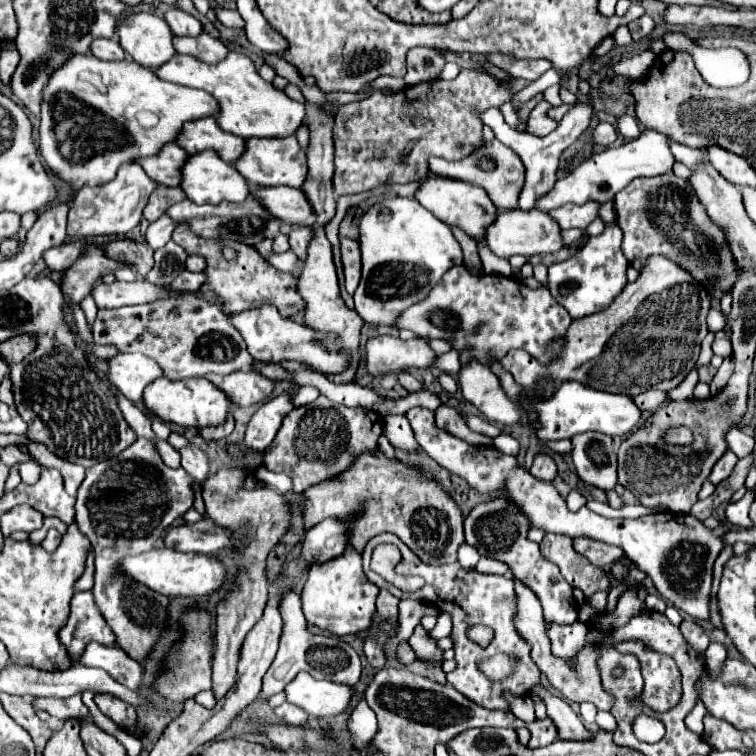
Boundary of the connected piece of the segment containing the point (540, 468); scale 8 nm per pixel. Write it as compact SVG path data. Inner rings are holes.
M540 453L540 455L536 455L536 459L534 459L532 475L534 475L536 479L542 479L542 481L554 481L556 475L558 475L558 471L556 471L554 461L552 461L548 455Z

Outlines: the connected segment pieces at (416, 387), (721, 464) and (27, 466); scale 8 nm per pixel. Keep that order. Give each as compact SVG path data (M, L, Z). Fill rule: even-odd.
M398 373L398 383L408 391L408 393L416 393L416 391L422 391L424 385L422 381L418 381L414 375L410 373Z
M726 451L726 453L718 459L718 463L714 465L714 469L712 469L712 473L710 473L708 479L710 479L714 485L722 483L724 479L728 479L728 475L732 473L732 469L734 469L736 463L738 463L738 457L736 457L732 451Z
M20 463L19 474L22 483L34 483L40 477L40 465L38 463Z

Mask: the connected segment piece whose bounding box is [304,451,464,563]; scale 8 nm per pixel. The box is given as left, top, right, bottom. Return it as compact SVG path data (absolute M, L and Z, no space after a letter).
M378 451L376 455L364 453L356 463L338 475L336 479L314 485L306 491L304 503L304 523L306 529L318 525L326 517L348 517L356 513L366 499L366 513L360 521L352 525L350 545L354 549L364 549L368 539L380 533L394 533L400 537L422 561L432 563L432 559L446 557L454 563L458 549L464 543L464 529L460 521L460 507L436 481L424 479L418 471L404 467L402 461L390 461Z

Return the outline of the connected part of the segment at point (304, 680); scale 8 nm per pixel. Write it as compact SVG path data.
M298 673L292 683L286 685L288 701L302 707L312 717L334 717L348 709L354 687L338 685L334 681L318 681L310 673Z

